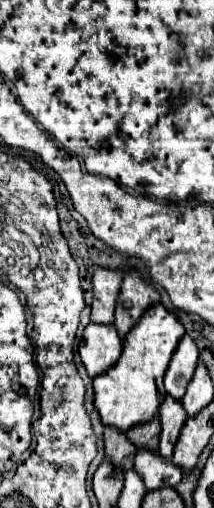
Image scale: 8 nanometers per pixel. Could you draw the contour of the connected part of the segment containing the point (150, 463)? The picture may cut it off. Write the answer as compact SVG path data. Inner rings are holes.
M140 449L134 461L134 469L142 475L148 491L160 487L176 487L182 479L182 469L172 461L164 461L158 451L148 453L148 449Z

